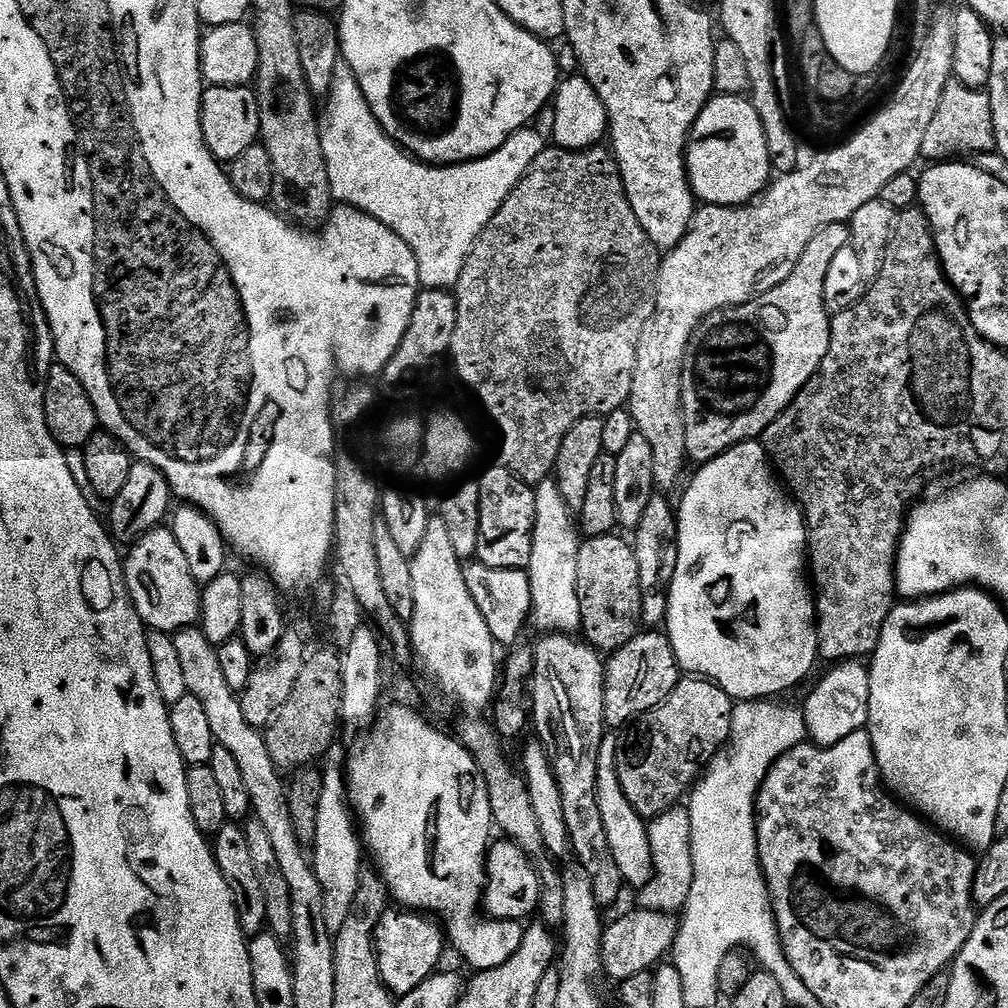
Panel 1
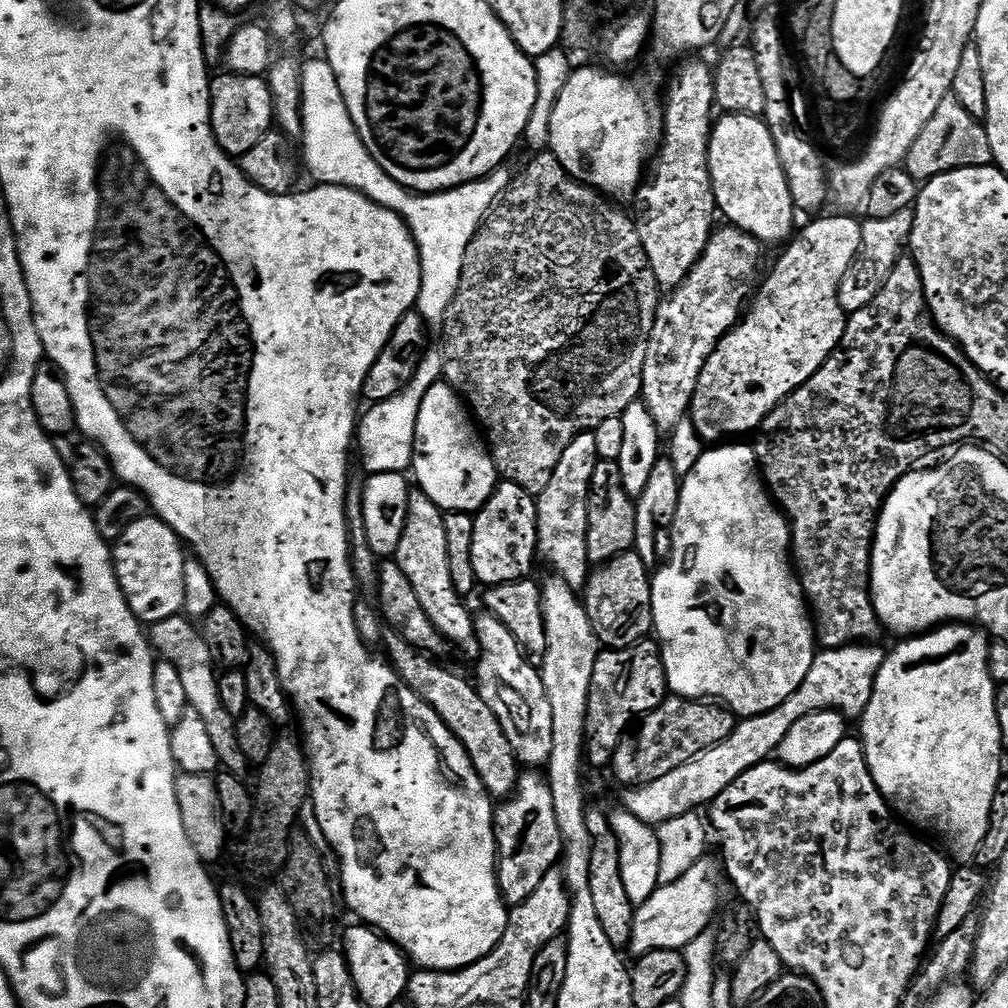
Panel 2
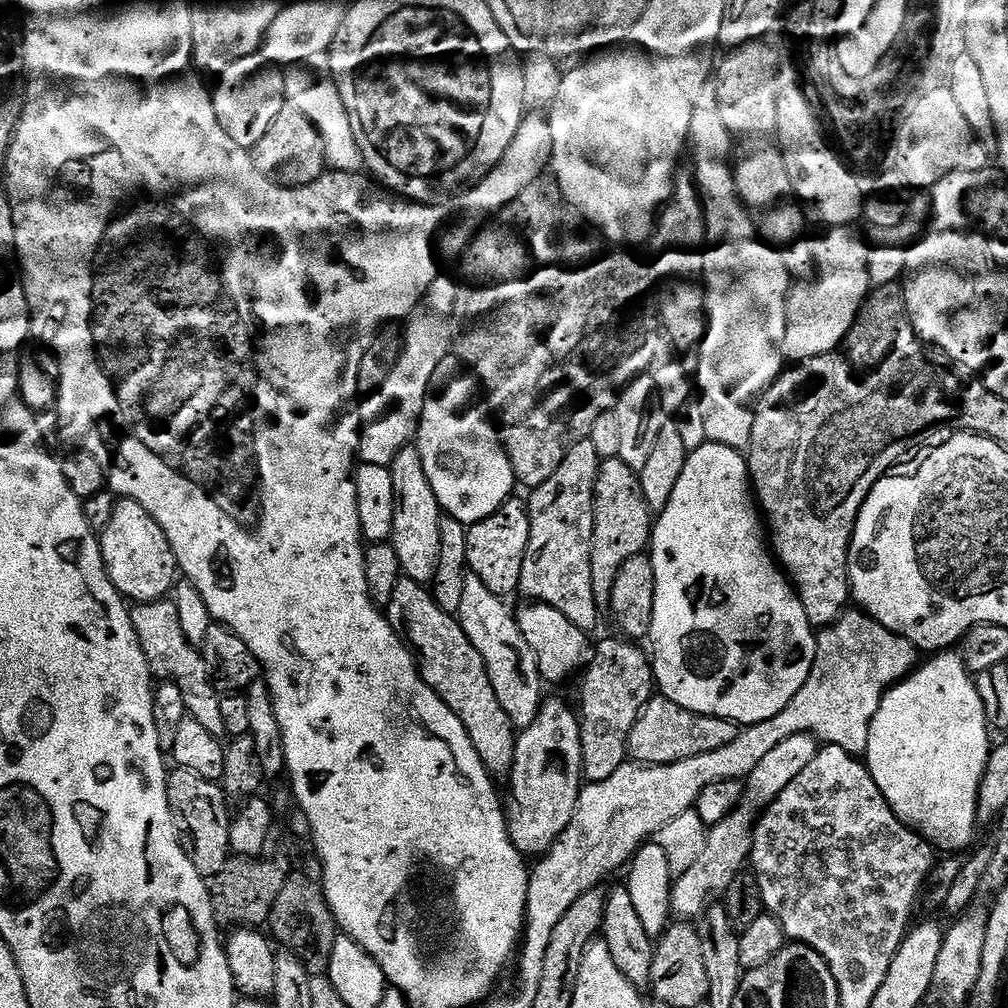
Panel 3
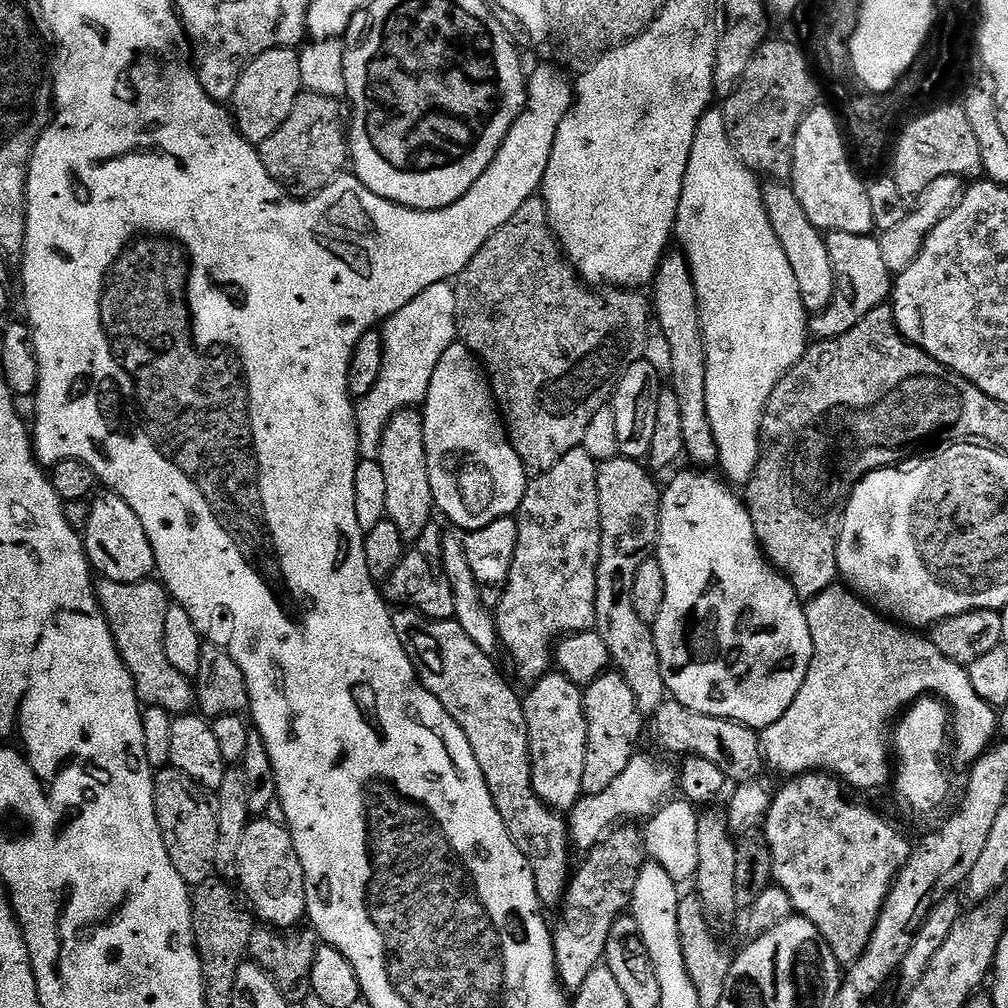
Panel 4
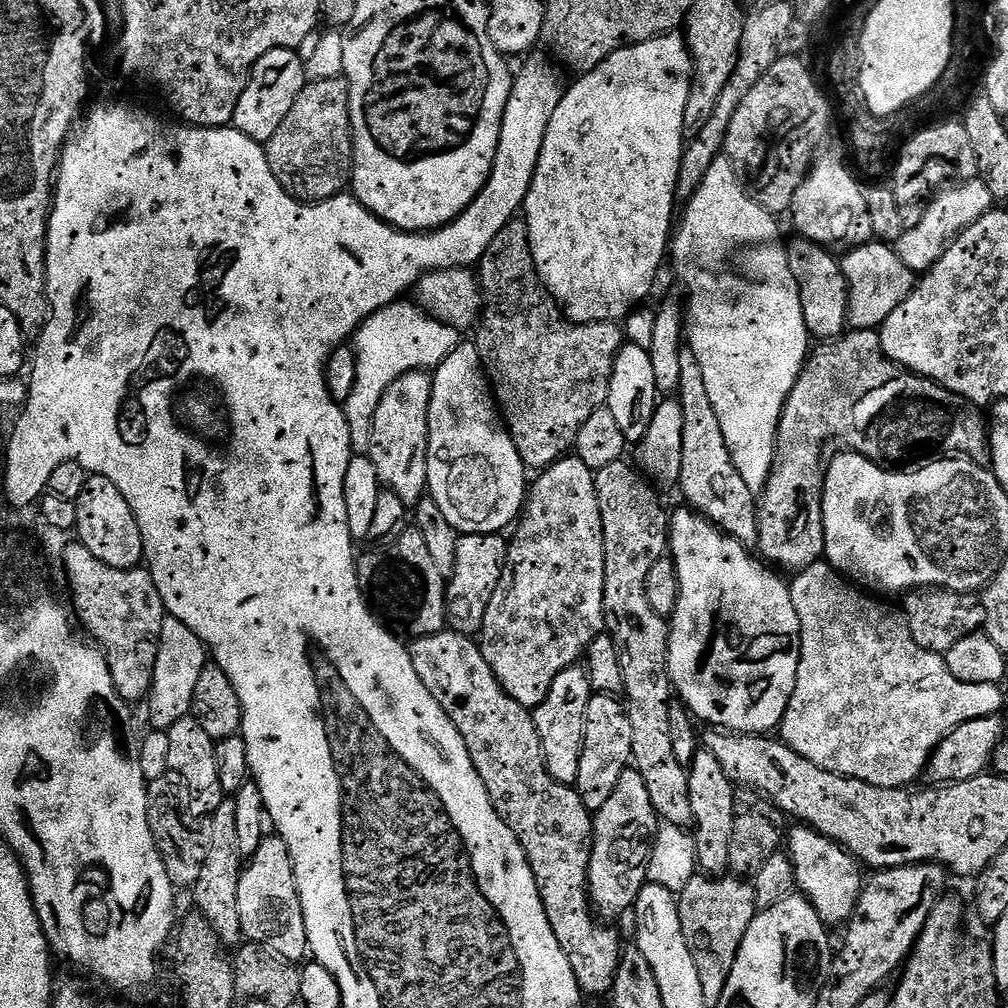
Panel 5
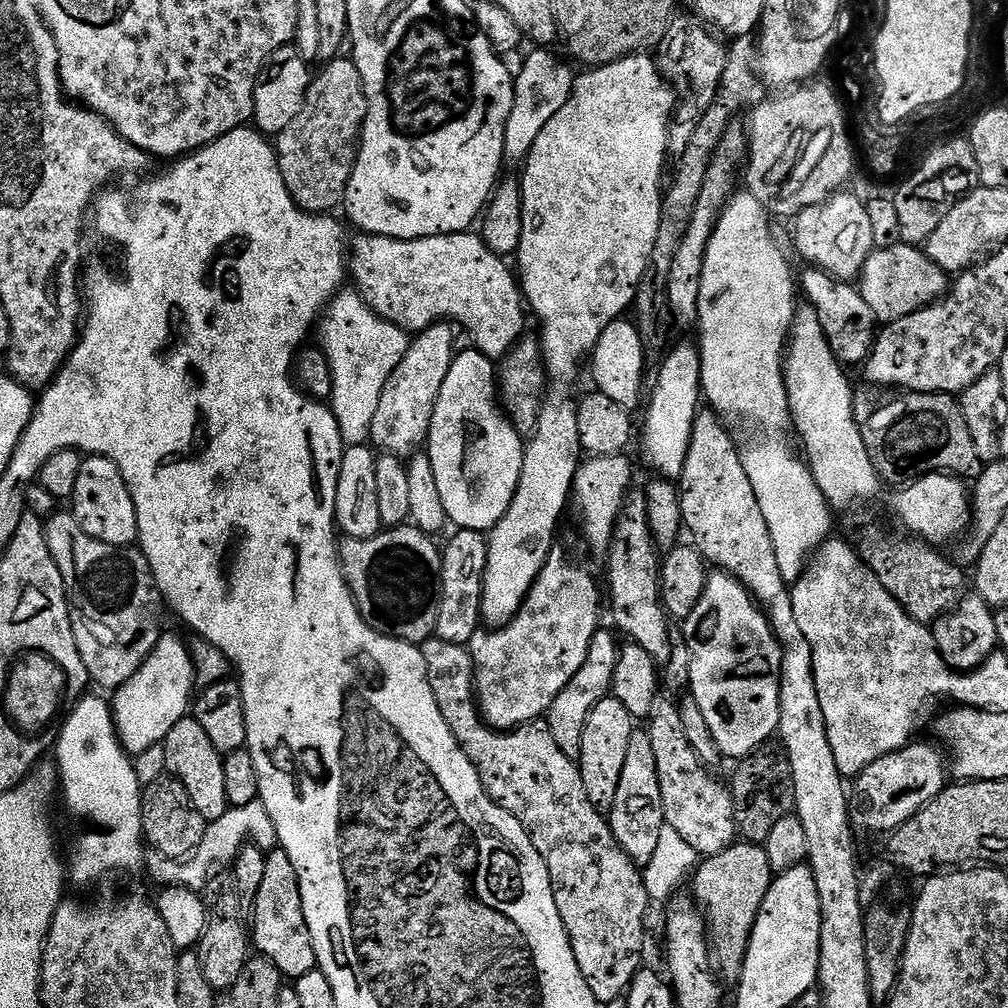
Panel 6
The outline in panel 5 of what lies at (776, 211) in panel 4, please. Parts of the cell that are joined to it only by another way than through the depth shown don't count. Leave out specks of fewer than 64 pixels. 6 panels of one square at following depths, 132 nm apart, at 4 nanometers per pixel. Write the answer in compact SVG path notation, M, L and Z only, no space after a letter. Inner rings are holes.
M803 238L795 239L787 241L786 251L790 270L798 282L802 298L802 318L806 318L808 335L820 342L843 336L849 327L848 283L844 277L841 261L821 244Z

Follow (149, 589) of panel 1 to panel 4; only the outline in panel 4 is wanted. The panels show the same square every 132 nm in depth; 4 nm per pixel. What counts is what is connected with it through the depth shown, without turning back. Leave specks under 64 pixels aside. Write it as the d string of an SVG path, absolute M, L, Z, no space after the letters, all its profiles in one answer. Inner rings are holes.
M101 491L91 501L90 518L82 539L89 564L103 579L133 584L149 579L156 572L154 550L150 546L150 538L146 538L142 522L138 522L138 514L134 514L134 510L130 510L126 501L115 492Z

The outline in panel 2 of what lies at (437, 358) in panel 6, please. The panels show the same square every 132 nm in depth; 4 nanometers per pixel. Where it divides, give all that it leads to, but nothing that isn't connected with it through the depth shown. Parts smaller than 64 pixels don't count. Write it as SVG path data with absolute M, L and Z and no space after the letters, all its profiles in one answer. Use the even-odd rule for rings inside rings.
M419 490L409 491L408 513L406 522L400 530L394 549L394 561L410 580L414 593L418 596L423 610L430 622L451 644L472 644L474 640L474 619L468 613L465 601L454 590L454 582L450 578L450 558L446 550L445 513L428 495Z

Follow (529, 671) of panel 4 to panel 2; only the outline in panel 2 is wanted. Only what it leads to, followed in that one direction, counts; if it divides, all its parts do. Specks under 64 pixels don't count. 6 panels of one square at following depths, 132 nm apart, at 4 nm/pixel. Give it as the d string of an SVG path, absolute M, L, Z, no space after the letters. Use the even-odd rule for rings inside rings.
M595 431L579 432L562 450L558 466L554 466L546 490L538 494L536 501L536 542L541 561L552 567L551 571L563 578L570 587L580 590L588 582L590 561L586 546L588 529L588 495L594 478L596 464L600 460Z

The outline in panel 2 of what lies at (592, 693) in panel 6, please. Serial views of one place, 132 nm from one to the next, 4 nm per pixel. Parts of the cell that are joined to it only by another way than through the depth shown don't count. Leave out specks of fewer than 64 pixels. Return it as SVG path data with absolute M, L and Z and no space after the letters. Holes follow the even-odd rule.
M524 770L516 782L516 790L503 801L504 804L495 809L494 827L496 829L496 850L498 853L498 867L496 881L500 883L500 894L504 903L515 906L526 902L534 890L538 890L538 882L546 878L546 874L553 871L561 863L564 850L564 839L558 830L558 814L554 814L554 794L550 792L545 773L540 770Z

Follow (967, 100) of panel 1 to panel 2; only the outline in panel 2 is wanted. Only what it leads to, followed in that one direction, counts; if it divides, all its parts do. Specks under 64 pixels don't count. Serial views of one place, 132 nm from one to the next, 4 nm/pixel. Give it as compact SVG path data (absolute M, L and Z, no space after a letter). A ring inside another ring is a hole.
M950 94L942 102L942 106L934 110L934 118L930 118L922 134L918 134L918 142L910 146L906 167L917 182L927 182L938 174L963 168L986 168L992 163L987 127L981 121L975 120L970 110L966 110L966 106L962 106L962 102L958 102Z

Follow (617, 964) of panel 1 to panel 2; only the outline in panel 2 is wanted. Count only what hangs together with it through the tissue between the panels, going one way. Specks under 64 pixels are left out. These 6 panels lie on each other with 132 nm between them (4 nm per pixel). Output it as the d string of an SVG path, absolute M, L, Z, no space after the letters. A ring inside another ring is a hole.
M705 858L694 862L694 866L690 866L690 870L686 870L686 874L682 874L682 878L678 878L678 882L661 884L659 888L656 888L654 894L650 894L650 898L646 898L646 902L642 902L636 908L627 951L633 952L633 957L639 958L656 950L683 950L687 944L694 942L694 938L709 931L718 916L716 903L720 900L720 876L722 880L721 861Z

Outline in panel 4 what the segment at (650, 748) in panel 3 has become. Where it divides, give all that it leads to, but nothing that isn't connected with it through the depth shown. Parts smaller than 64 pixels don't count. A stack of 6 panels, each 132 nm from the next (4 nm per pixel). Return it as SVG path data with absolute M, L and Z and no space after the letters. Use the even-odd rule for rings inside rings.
M668 698L665 699L664 705L656 711L655 716L651 717L650 728L656 731L657 742L660 743L666 751L680 752L679 754L706 758L706 762L714 762L714 766L718 766L718 770L724 773L729 781L747 782L757 779L757 777L761 775L759 772L762 770L765 771L766 765L764 763L757 729L748 728L744 724L738 724L735 720L698 714L694 710L682 706L677 700Z

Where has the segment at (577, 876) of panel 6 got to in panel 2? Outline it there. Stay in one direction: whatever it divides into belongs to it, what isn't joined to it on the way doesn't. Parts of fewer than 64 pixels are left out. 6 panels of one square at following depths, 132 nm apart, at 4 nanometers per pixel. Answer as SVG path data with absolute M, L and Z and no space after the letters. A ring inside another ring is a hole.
M394 560L385 561L380 570L380 604L378 610L385 623L400 631L401 636L390 630L383 633L382 648L397 674L436 711L438 718L446 722L446 726L462 742L466 754L472 760L478 778L482 778L484 788L493 798L507 798L516 790L516 782L520 779L521 769L514 750L510 746L510 738L506 738L506 730L494 718L494 710L486 706L479 691L471 679L463 680L456 672L435 664L428 656L420 656L416 648L425 648L428 652L436 652L445 647L446 641L441 633L430 622L429 616L418 601L410 580L406 578Z

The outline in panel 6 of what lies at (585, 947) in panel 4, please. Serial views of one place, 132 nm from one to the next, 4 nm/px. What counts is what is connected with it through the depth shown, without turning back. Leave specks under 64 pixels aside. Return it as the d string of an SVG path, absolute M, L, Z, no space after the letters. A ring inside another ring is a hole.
M636 730L632 733L621 781L618 782L617 797L614 798L614 806L608 813L608 821L618 846L622 846L622 850L637 866L648 864L650 858L654 858L658 837L662 835L666 825L653 746L647 731Z

